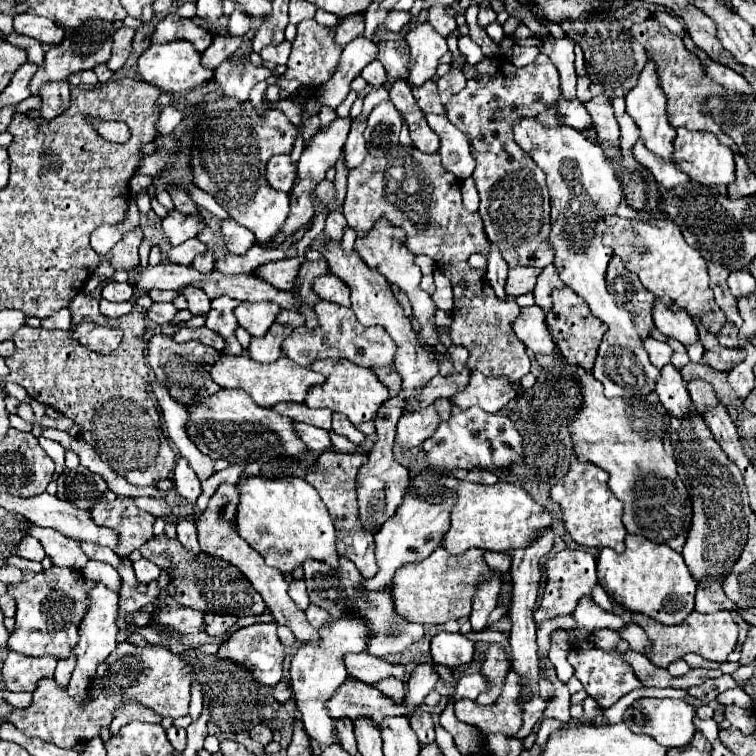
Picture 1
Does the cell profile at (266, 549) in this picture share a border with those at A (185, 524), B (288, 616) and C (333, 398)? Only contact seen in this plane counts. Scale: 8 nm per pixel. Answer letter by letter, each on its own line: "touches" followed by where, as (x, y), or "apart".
A: apart
B: touches (246, 541)
C: apart

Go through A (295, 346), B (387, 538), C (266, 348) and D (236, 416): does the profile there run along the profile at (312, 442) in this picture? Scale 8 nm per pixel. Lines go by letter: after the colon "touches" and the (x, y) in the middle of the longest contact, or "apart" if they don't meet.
A: apart
B: apart
C: apart
D: touches (298, 436)

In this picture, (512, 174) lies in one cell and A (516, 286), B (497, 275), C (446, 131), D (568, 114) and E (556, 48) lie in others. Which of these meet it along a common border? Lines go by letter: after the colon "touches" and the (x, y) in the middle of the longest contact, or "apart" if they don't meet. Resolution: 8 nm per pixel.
A: touches (526, 266)
B: touches (500, 254)
C: touches (468, 141)
D: touches (556, 109)
E: touches (555, 68)

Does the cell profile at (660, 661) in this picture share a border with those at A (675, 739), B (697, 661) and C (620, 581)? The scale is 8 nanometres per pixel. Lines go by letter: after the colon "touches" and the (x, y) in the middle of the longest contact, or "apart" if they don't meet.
A: apart
B: touches (701, 656)
C: touches (659, 621)

